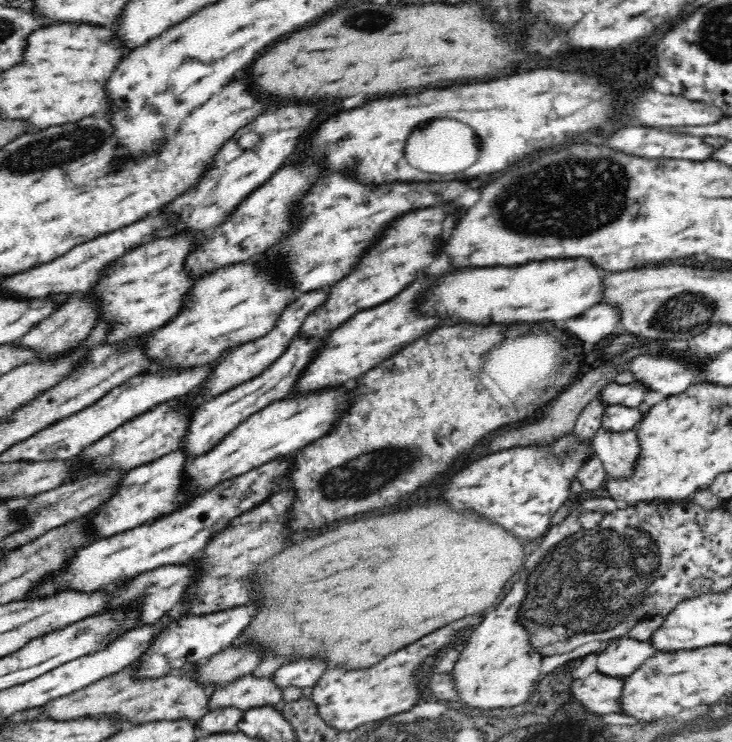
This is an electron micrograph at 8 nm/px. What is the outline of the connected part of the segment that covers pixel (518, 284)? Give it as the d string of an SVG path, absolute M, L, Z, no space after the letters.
M588 258L544 260L514 268L478 268L448 274L428 292L422 308L428 316L442 316L466 324L512 324L538 320L568 320L586 312L603 299L604 279L610 271L594 266Z

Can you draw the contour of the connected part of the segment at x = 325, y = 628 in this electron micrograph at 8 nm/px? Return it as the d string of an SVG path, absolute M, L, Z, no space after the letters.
M446 502L434 506L414 506L396 514L370 514L370 518L360 518L356 524L350 522L318 534L286 548L272 560L266 560L256 570L260 590L254 600L262 600L262 612L256 614L246 632L242 632L240 642L258 642L274 656L318 656L328 660L331 666L352 669L371 667L436 628L492 606L504 584L520 570L525 545L526 542L522 542L519 536L506 532L493 520L490 522L474 512L460 514Z

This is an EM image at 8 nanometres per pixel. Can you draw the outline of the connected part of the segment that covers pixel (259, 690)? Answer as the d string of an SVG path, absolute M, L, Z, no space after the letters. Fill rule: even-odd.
M275 673L268 677L257 677L249 674L227 683L214 691L209 700L209 708L235 706L247 711L260 706L275 705L283 694L282 688L274 682L274 675Z

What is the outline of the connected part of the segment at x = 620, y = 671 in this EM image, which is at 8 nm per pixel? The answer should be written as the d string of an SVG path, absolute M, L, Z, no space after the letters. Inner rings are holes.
M621 637L612 641L597 656L597 671L608 676L625 678L638 670L645 660L658 650L650 640L640 641L631 637Z

